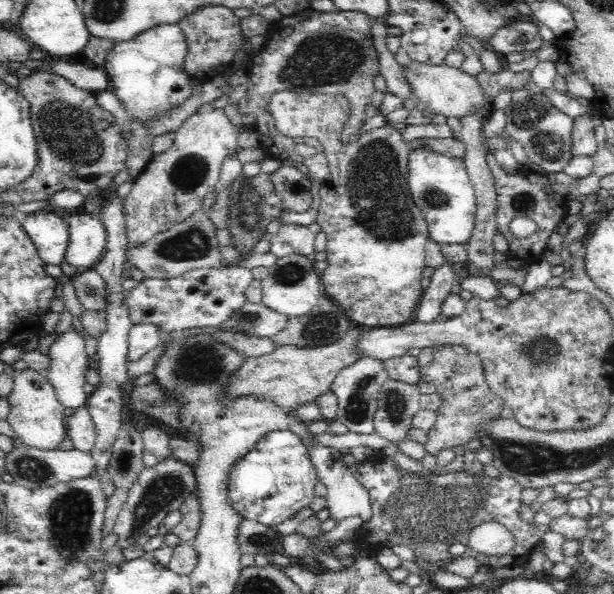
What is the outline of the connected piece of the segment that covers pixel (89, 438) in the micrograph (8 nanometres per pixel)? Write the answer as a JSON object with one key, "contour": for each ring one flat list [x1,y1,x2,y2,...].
{"contour":[[86,406,78,407,66,420,68,438,71,439,73,449,89,454,95,445,97,430,93,418,89,415]]}

